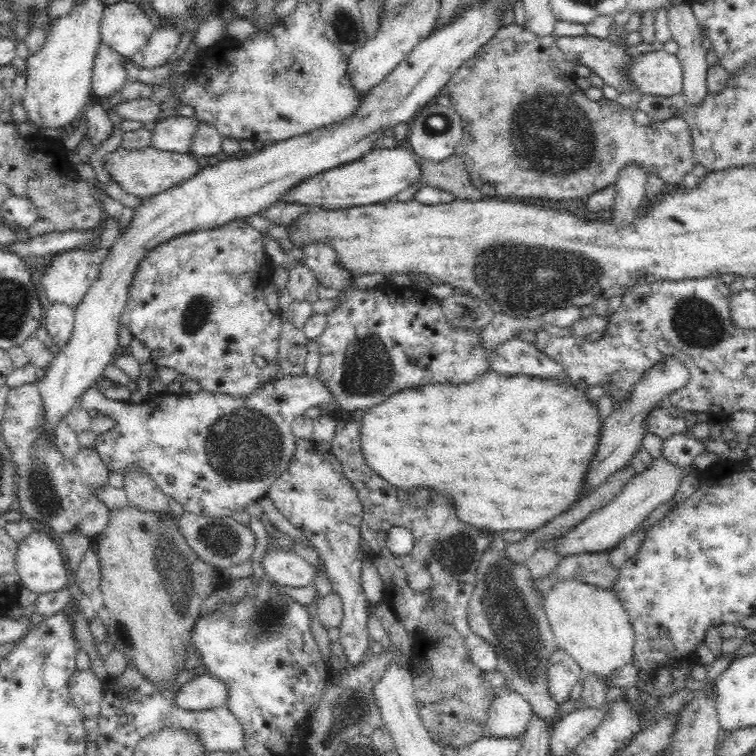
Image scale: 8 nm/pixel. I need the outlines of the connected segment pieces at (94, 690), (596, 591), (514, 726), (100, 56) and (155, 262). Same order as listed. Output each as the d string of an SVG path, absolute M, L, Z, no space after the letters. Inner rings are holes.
M89 669L76 670L68 679L68 688L80 714L86 718L97 718L104 696L104 681Z
M574 579L558 581L543 602L558 648L578 663L583 674L607 678L633 662L635 630L614 591Z
M500 690L487 710L486 731L495 737L520 737L533 713L528 701L515 690Z
M101 42L94 59L91 92L103 99L122 92L129 80L125 63L120 53Z
M236 219L220 225L218 228L188 232L174 236L174 238L158 244L156 248L152 248L150 252L146 252L146 256L136 266L133 282L129 286L126 307L122 312L119 323L127 327L132 336L138 340L142 340L142 343L150 350L152 356L151 362L154 365L171 368L172 370L176 370L178 374L184 374L187 378L195 378L200 383L201 388L208 392L223 392L224 394L232 395L234 398L244 398L244 396L252 394L263 383L272 382L281 375L277 355L282 318L279 314L272 314L270 312L266 304L266 298L264 297L264 289L273 280L274 266L264 252L263 239L260 232L251 224L248 224L245 219Z

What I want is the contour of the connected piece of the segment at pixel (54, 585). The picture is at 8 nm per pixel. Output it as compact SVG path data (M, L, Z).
M36 527L34 532L25 536L17 545L16 553L16 570L21 578L21 586L35 592L44 594L56 592L69 586L68 570L66 563L63 561L60 547L54 537L48 530L43 527Z

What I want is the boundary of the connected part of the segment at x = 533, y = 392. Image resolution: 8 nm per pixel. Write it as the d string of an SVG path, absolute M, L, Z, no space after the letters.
M488 371L480 378L469 383L462 384L427 384L415 389L404 389L395 392L383 402L374 404L368 409L363 409L360 420L360 452L364 457L364 463L374 470L374 473L390 482L394 488L402 488L406 492L414 492L420 486L434 488L436 492L448 492L454 510L458 518L466 524L482 529L486 532L497 532L499 530L525 530L526 532L536 530L544 526L546 522L568 510L572 502L576 503L578 494L582 490L582 476L588 470L588 464L596 452L602 425L598 420L597 405L588 404L585 389L576 385L562 385L558 381L538 379L526 375L503 375L495 371Z

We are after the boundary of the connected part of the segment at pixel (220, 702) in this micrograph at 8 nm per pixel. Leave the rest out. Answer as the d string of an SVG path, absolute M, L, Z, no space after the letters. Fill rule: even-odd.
M202 673L194 680L184 683L173 696L174 704L184 710L212 710L227 706L227 684L212 676Z

